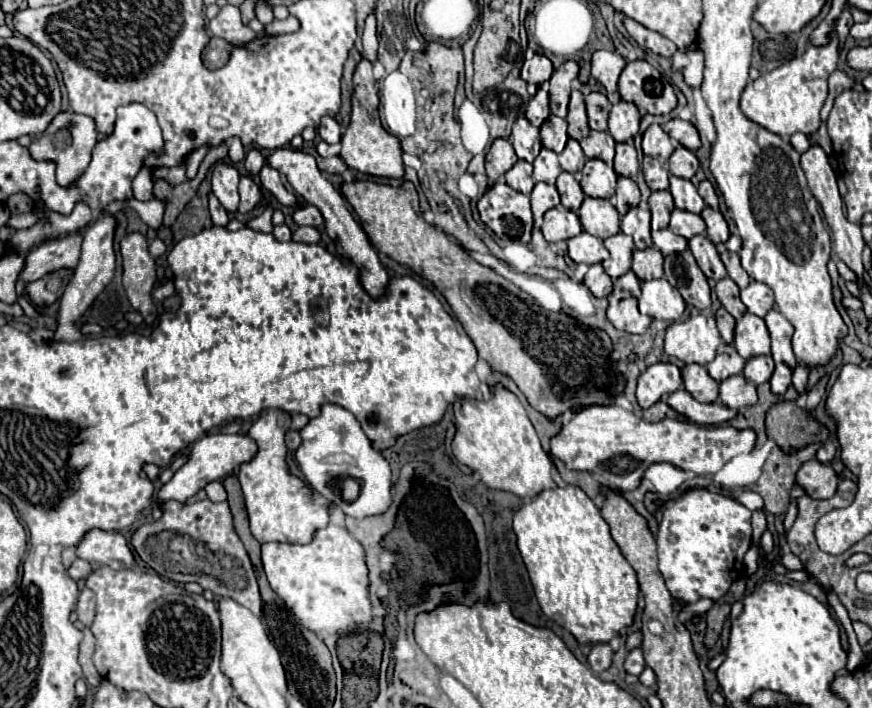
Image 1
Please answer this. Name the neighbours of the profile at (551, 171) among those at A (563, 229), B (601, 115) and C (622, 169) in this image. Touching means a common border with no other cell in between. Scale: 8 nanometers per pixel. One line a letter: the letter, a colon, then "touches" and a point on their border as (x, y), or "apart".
A: apart
B: apart
C: apart

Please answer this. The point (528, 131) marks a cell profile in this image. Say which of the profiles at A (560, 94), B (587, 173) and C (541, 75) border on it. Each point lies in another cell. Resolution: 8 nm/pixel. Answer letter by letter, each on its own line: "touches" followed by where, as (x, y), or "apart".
A: apart
B: apart
C: apart

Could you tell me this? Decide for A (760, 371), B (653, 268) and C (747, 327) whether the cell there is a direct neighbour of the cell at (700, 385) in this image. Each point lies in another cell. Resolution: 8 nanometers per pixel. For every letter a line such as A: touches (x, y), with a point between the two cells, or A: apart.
A: apart
B: apart
C: apart

